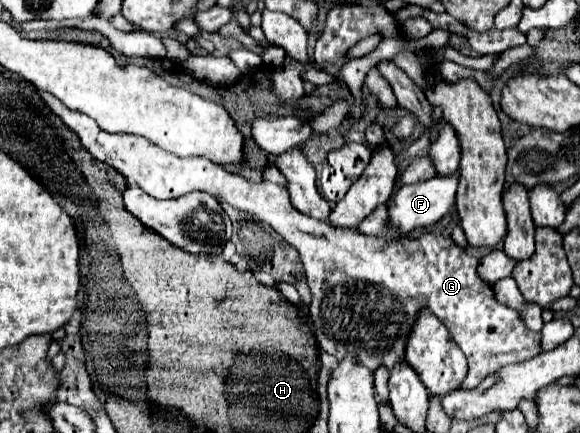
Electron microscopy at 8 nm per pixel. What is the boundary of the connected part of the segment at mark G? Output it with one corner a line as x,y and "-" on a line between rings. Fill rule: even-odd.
35,92
41,96
45,106
79,136
81,144
93,158
119,170
149,196
157,200
179,198
195,190
221,196
231,206
267,222
285,238
285,242
297,248
313,294
309,316
315,338
319,348
335,356
337,362
351,352
357,356
357,362
365,364
371,372
379,366
385,366
391,372
395,352
405,352
405,342
413,330
419,310
423,308
429,308
447,326
449,334
467,356
469,372
461,386
465,390
475,388
485,380
485,376
491,376
509,364
525,362
541,354
541,332
525,328
521,314
495,298
493,288
483,282
475,270
479,260
459,248
451,238
421,234
419,238
385,242
377,236
365,236
351,228
315,220
291,206
285,186
273,182
249,182
205,158
173,156
153,146
143,136
103,132
95,120
77,110
69,110
49,92

